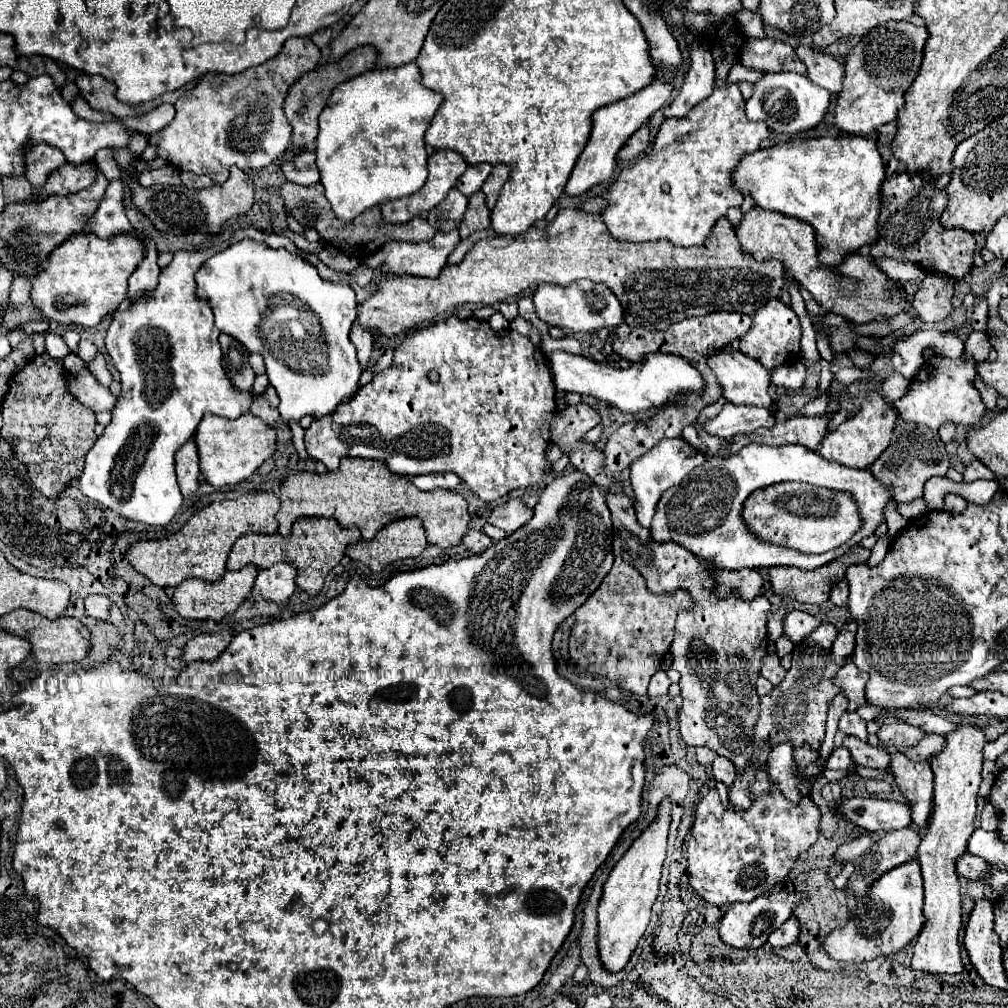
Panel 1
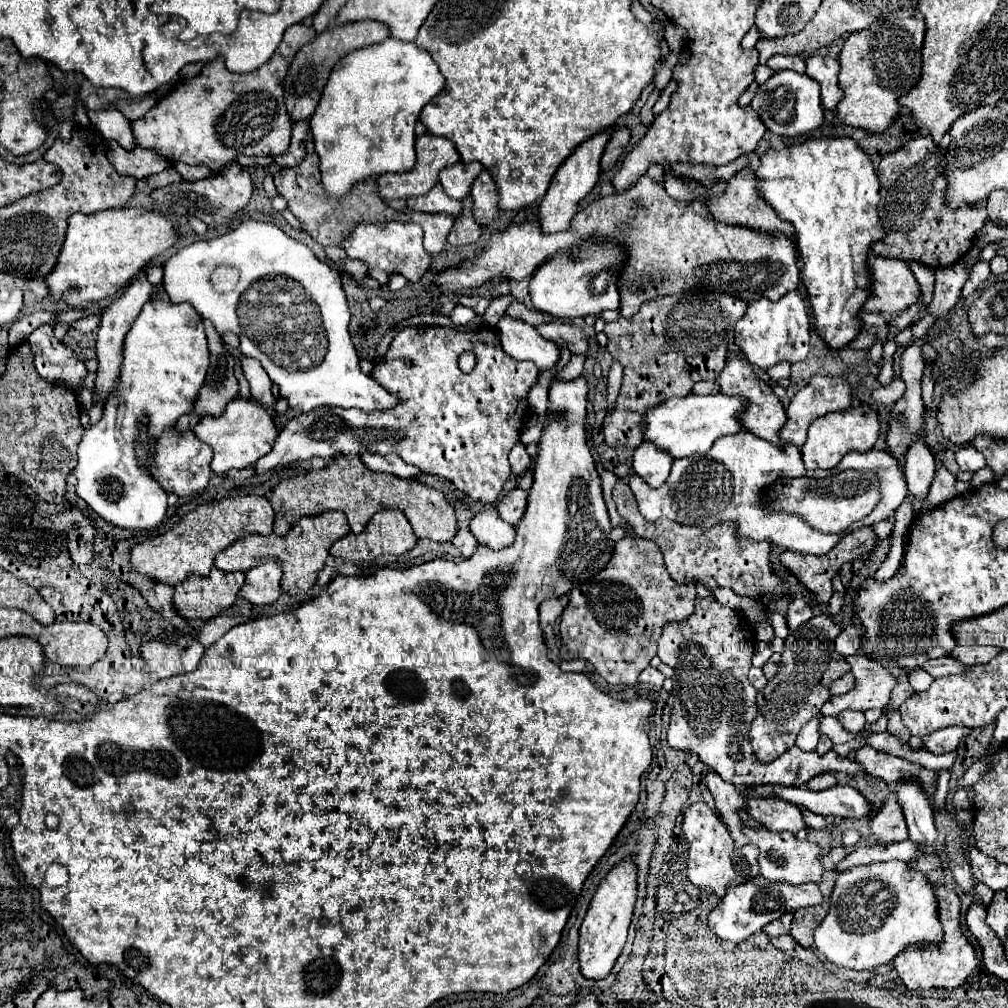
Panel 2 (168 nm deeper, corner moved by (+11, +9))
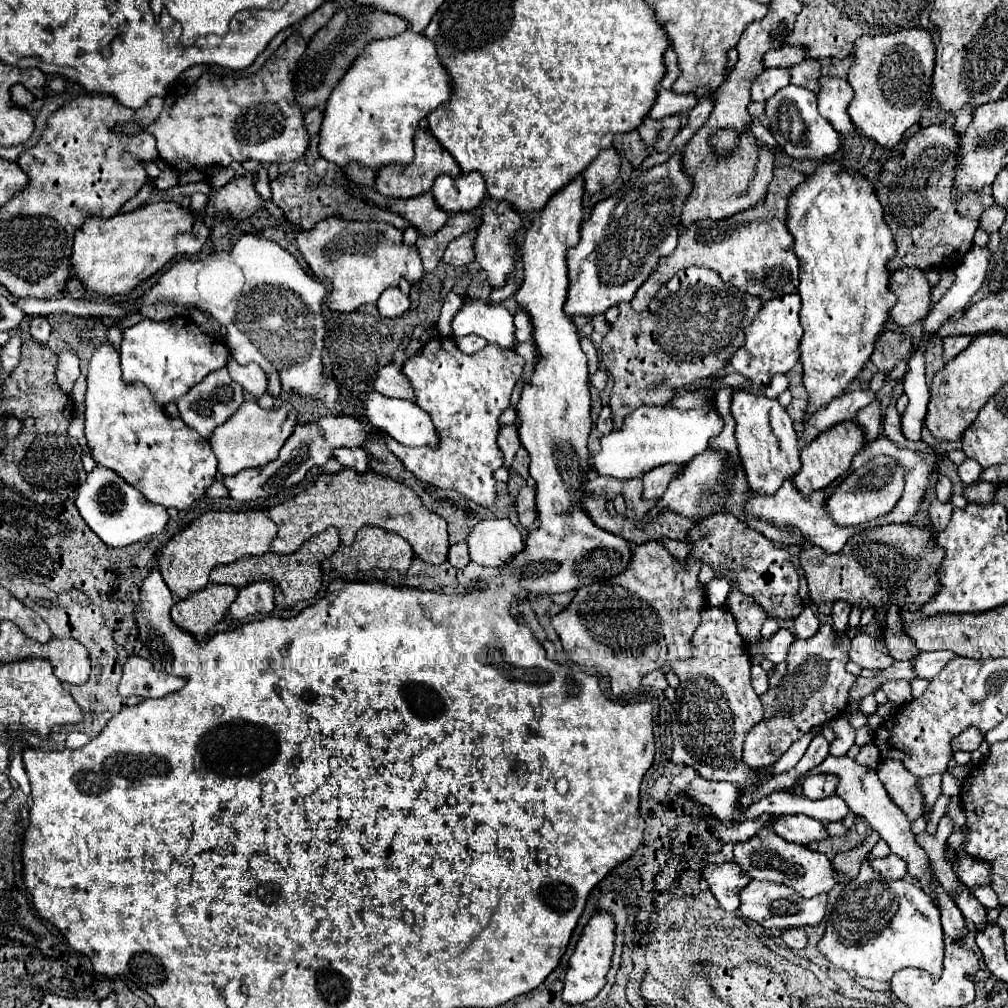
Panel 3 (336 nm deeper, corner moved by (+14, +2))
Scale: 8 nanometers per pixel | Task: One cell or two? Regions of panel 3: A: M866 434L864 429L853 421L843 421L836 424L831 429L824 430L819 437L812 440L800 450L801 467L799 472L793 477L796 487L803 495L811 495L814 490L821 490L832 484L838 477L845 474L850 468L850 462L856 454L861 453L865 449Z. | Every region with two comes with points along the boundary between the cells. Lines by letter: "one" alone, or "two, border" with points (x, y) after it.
A: one

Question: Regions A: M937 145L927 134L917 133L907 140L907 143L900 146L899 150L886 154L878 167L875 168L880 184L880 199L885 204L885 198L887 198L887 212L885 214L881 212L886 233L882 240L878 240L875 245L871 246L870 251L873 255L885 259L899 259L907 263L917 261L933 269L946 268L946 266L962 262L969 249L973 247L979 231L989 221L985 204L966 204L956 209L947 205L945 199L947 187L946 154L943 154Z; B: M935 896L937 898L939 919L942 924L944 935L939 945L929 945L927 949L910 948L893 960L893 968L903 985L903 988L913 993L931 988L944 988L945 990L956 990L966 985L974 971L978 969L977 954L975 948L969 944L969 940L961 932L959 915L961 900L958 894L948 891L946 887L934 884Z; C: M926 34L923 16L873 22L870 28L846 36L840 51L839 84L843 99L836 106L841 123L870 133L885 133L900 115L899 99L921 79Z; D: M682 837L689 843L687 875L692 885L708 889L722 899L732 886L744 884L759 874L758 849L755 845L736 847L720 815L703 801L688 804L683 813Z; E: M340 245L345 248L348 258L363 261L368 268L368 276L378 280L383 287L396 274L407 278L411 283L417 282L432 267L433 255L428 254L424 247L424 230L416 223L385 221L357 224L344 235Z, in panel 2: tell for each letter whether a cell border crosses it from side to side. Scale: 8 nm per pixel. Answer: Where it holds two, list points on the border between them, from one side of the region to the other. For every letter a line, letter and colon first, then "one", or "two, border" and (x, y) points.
A: one
B: one
C: one
D: one
E: one

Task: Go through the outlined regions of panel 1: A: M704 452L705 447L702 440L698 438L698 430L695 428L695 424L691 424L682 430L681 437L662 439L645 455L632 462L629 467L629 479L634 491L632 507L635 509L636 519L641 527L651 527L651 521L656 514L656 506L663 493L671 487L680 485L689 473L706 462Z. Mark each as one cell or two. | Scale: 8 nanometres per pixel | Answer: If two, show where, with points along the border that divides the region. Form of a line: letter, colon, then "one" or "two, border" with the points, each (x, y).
A: two, border (680, 437), (695, 445), (703, 453)

